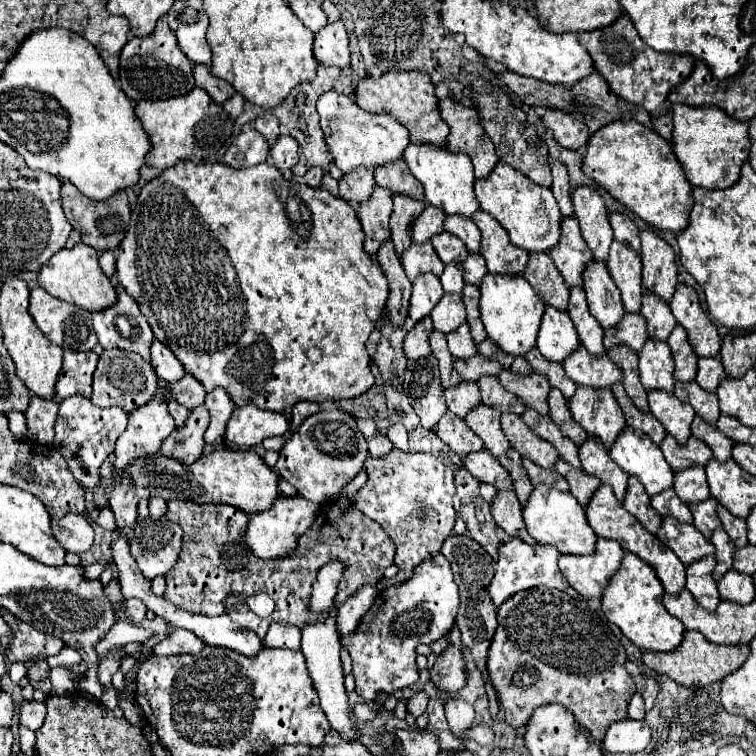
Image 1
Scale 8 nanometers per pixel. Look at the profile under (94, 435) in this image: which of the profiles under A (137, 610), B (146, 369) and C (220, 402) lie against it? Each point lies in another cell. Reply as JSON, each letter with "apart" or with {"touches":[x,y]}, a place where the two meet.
{"A":"apart","B":{"touches":[107,406]},"C":"apart"}

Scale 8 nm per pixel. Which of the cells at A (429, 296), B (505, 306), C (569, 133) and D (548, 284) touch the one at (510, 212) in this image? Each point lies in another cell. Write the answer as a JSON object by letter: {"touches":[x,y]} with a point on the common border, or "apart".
{"A":"apart","B":"apart","C":"apart","D":{"touches":[539,251]}}

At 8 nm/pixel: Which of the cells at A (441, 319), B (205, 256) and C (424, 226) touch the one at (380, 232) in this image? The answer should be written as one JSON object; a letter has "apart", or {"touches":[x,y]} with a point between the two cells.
{"A":"apart","B":{"touches":[364,237]},"C":"apart"}

